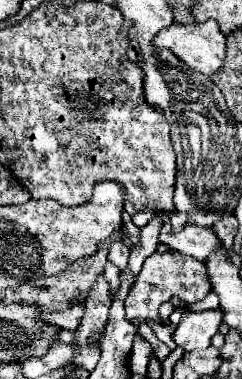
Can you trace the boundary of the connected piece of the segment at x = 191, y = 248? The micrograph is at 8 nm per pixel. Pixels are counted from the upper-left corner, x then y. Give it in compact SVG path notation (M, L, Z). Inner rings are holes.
M163 214L163 228L159 234L159 242L167 244L171 250L193 256L199 262L205 262L211 250L217 250L223 246L211 228L199 228L189 224L179 234L171 234L171 224L167 214Z

